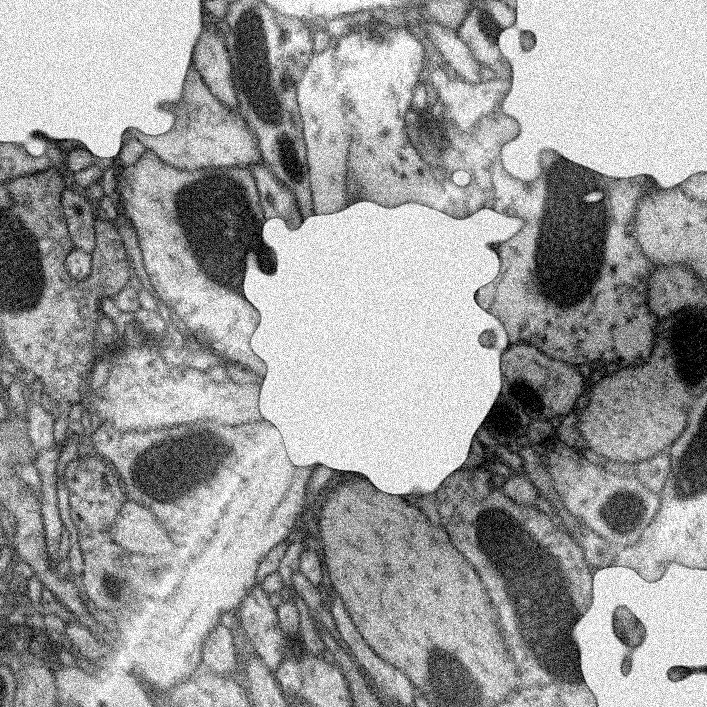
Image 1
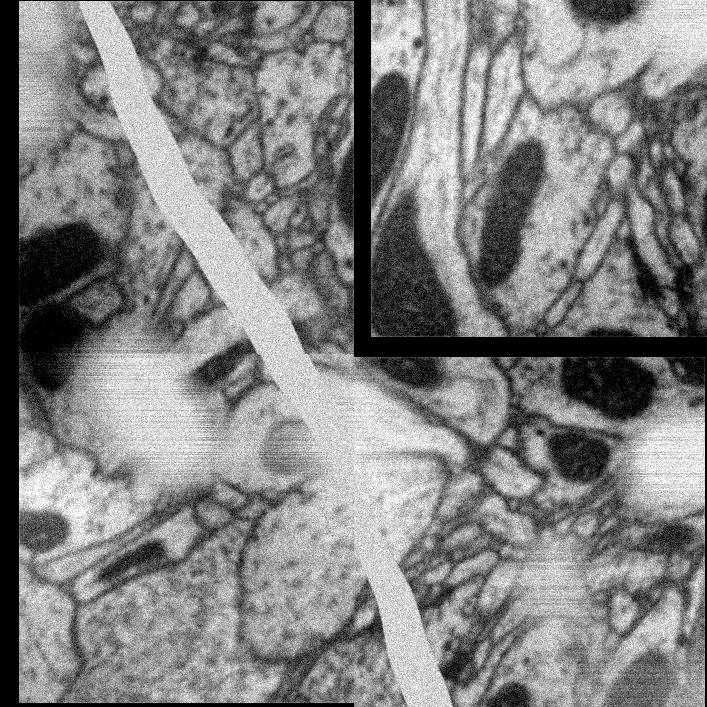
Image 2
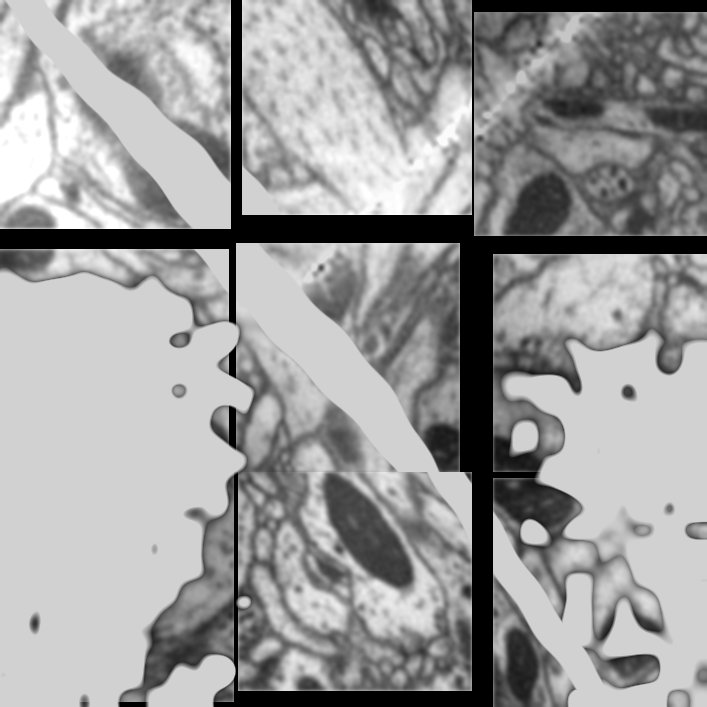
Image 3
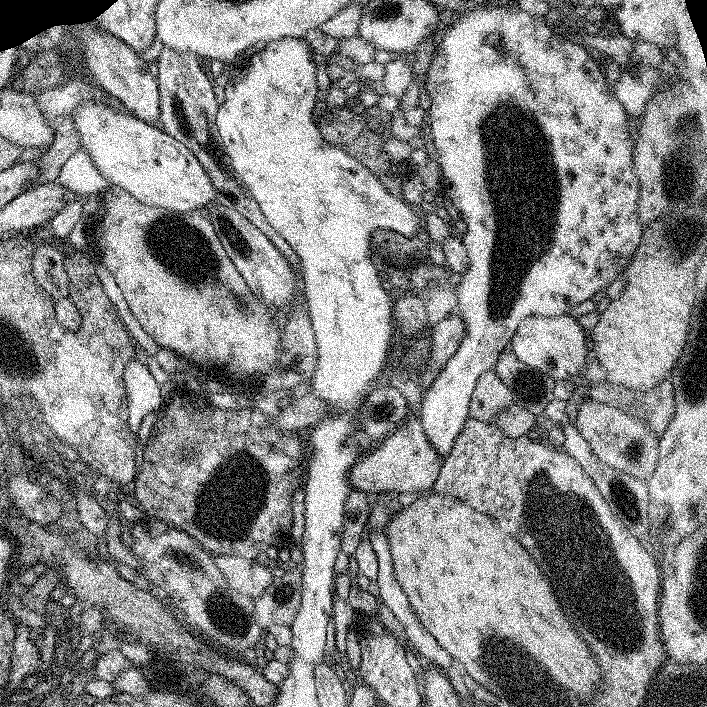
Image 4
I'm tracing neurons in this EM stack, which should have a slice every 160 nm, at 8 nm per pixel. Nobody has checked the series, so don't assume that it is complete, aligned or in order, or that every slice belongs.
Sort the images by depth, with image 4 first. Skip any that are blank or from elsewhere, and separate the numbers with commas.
4, 1, 3, 2

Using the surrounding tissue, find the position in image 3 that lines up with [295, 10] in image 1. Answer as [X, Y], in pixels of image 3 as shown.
[467, 661]

